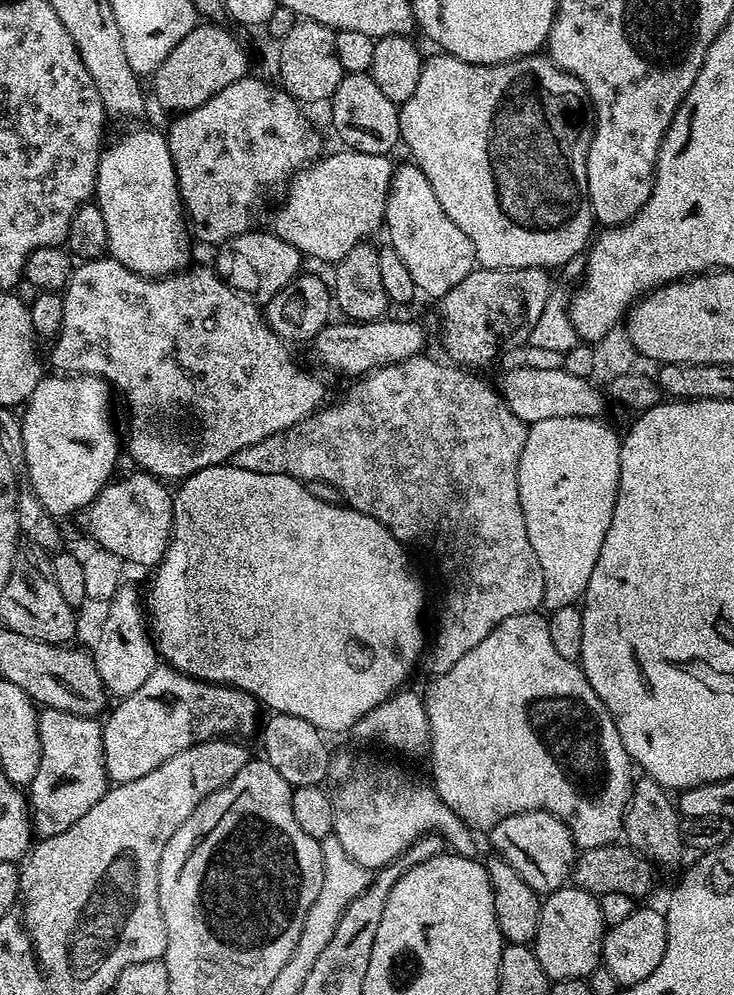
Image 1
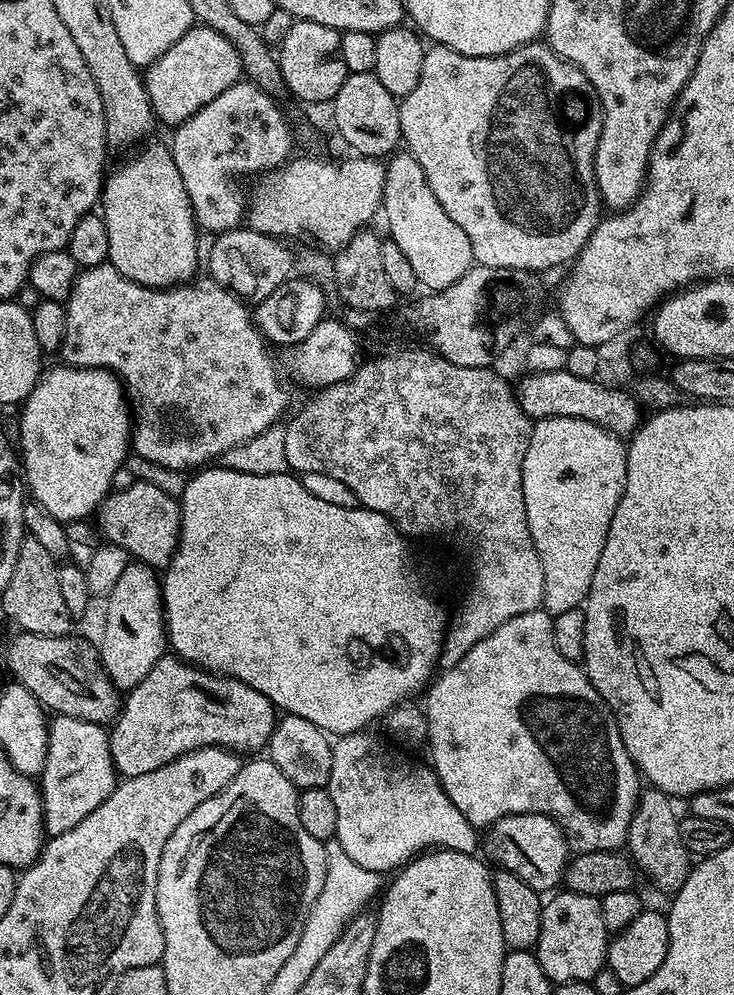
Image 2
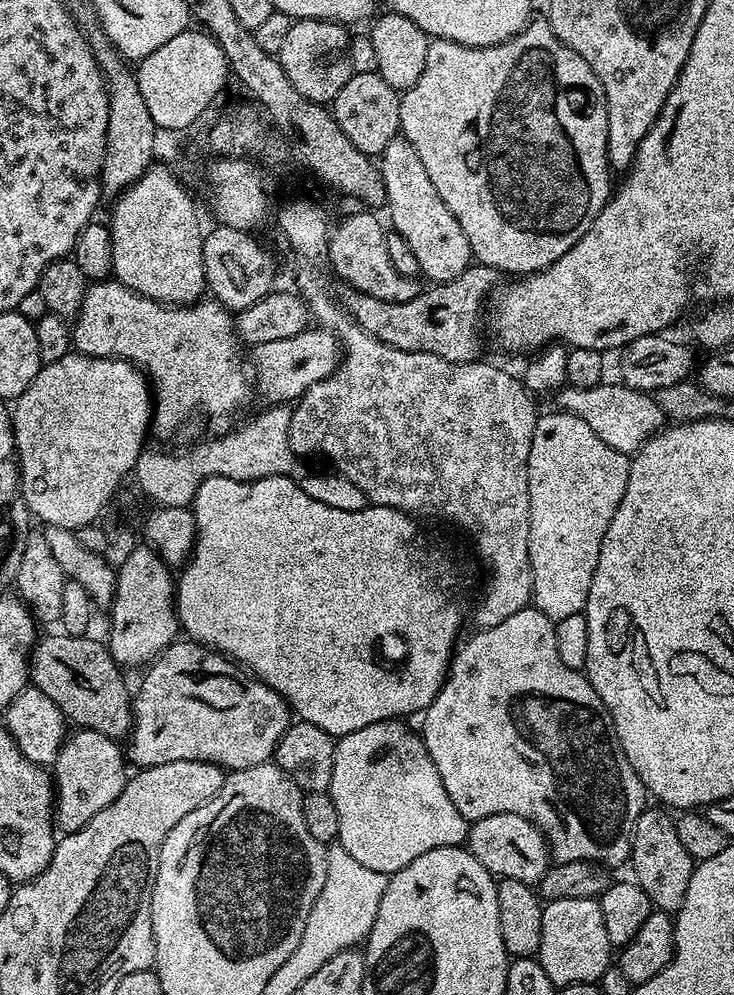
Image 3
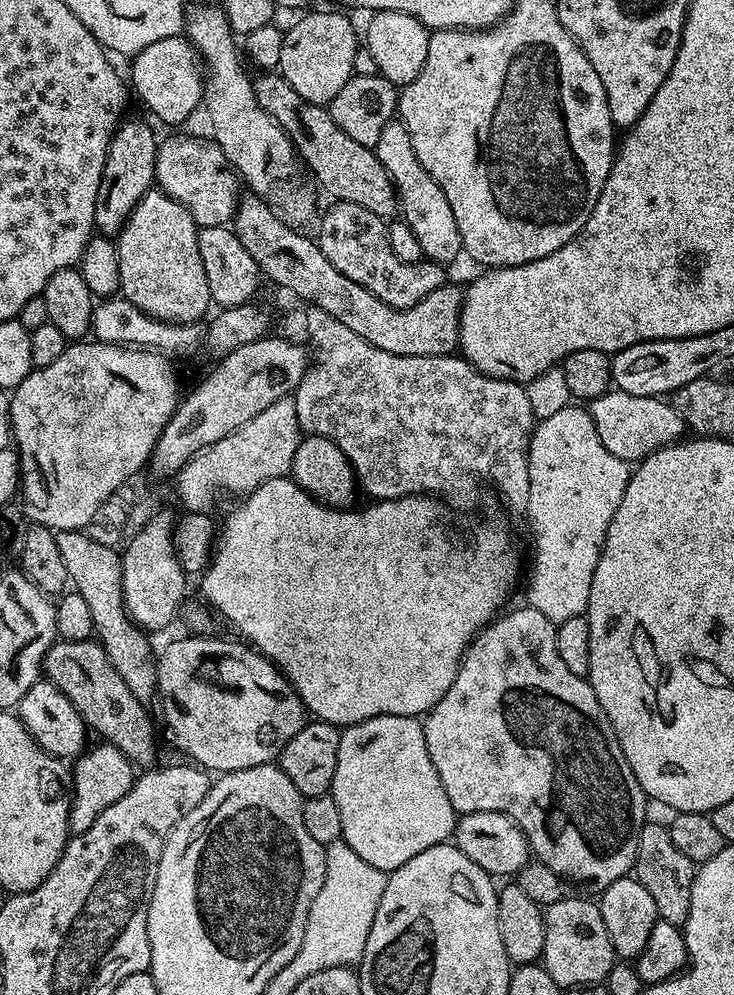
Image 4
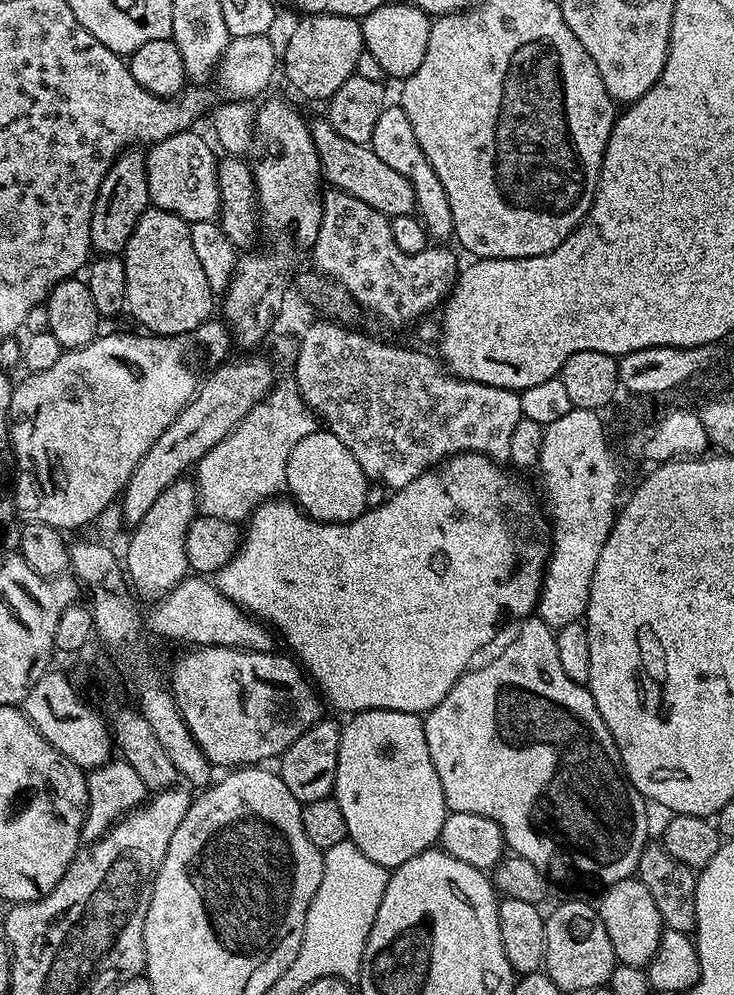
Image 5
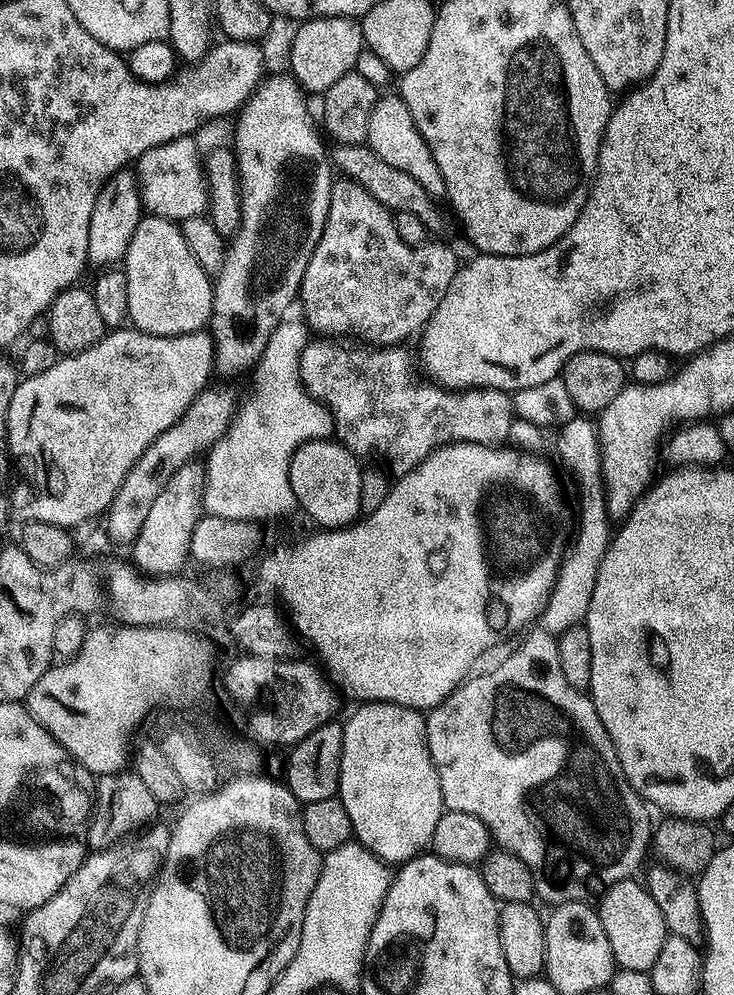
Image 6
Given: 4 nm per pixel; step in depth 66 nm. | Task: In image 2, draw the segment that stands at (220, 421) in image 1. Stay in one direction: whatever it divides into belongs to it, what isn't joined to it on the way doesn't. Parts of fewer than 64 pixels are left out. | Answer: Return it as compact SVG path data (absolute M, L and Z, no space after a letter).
M107 262L93 268L85 268L77 275L72 292L66 301L68 309L66 338L59 350L59 355L64 356L65 365L77 368L107 368L120 377L126 389L127 399L130 401L131 411L134 413L130 437L131 451L141 456L143 460L148 460L163 468L170 468L181 474L187 473L187 468L196 470L209 462L217 461L234 446L244 444L260 432L273 427L277 423L276 411L280 408L280 384L276 381L276 372L272 369L271 358L268 357L267 350L269 349L266 347L266 341L250 315L249 305L232 292L227 292L211 278L204 278L201 284L196 283L189 282L175 288L147 288L138 282L127 280L114 265Z

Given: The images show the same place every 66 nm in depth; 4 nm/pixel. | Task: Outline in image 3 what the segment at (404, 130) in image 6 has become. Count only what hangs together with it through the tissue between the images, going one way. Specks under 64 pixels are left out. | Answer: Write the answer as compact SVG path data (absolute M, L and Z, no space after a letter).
M403 135L395 136L390 146L382 150L378 167L386 186L386 209L392 219L391 231L406 238L406 246L410 246L411 253L418 260L423 279L437 284L457 280L473 263L470 242L466 242L466 234L462 234L462 226L458 226L446 202L438 198L438 190L434 190L434 182L430 182L430 174L426 174L426 166L422 166L418 150L414 150Z

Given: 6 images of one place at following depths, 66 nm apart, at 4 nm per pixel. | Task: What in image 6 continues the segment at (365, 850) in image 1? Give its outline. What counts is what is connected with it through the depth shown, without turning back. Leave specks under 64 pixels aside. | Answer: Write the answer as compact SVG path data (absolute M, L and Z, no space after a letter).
M364 702L349 720L343 721L344 745L342 746L342 770L338 799L350 814L355 843L370 849L374 855L389 865L396 866L412 859L432 843L434 826L446 811L442 798L442 786L438 786L438 774L428 753L428 726L423 711L401 704Z

